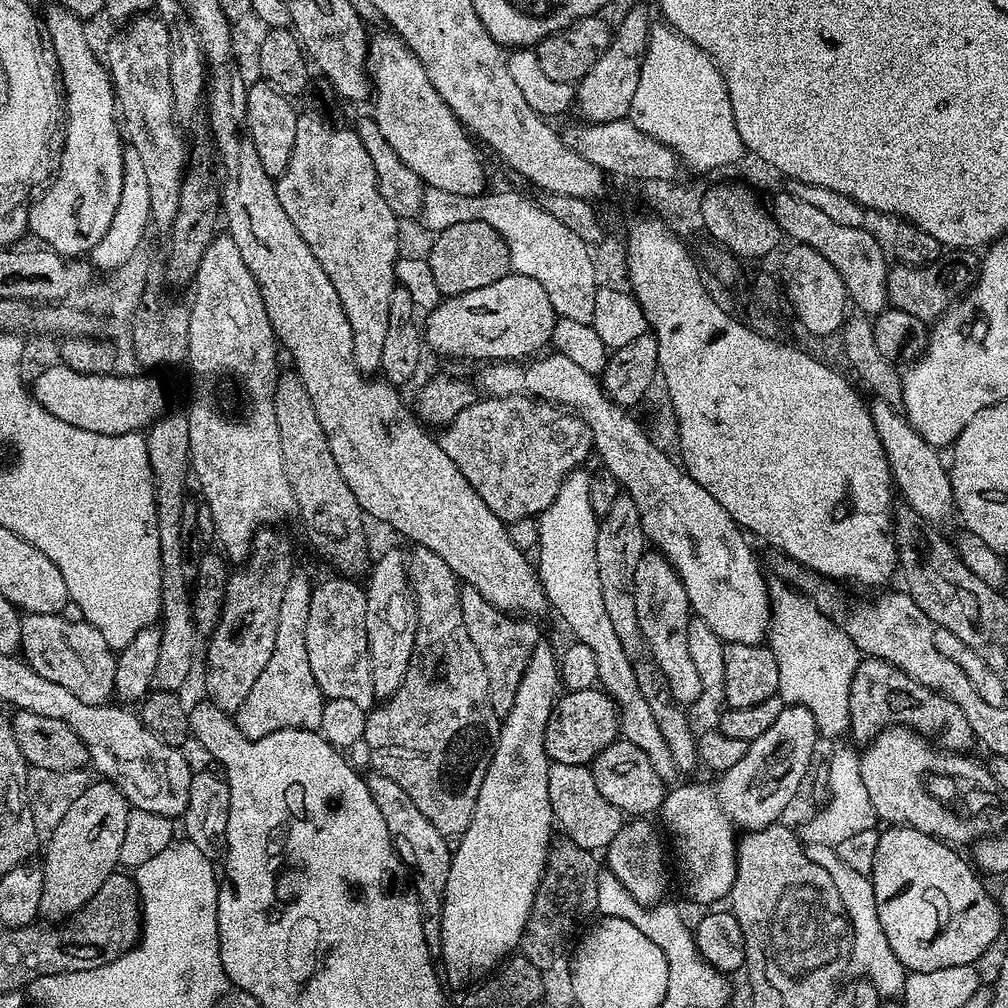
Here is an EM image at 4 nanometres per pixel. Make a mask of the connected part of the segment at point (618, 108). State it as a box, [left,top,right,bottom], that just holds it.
[574,8,650,124]

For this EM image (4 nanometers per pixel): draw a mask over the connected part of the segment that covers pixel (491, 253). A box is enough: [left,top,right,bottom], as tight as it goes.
[426,222,512,297]

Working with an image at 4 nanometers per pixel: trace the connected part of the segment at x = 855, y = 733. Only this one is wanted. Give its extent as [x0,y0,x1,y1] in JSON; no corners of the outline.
[850,659,974,754]

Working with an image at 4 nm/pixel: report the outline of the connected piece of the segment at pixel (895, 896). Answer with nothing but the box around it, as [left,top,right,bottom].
[870,826,1005,972]

